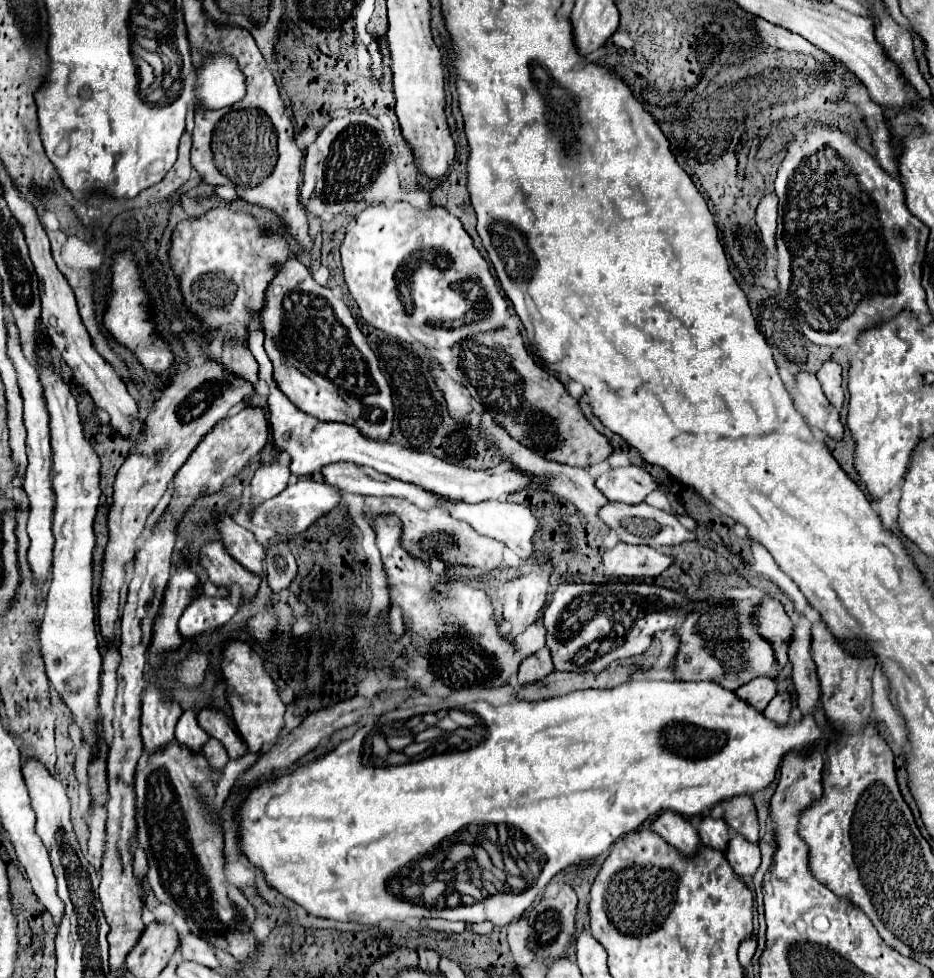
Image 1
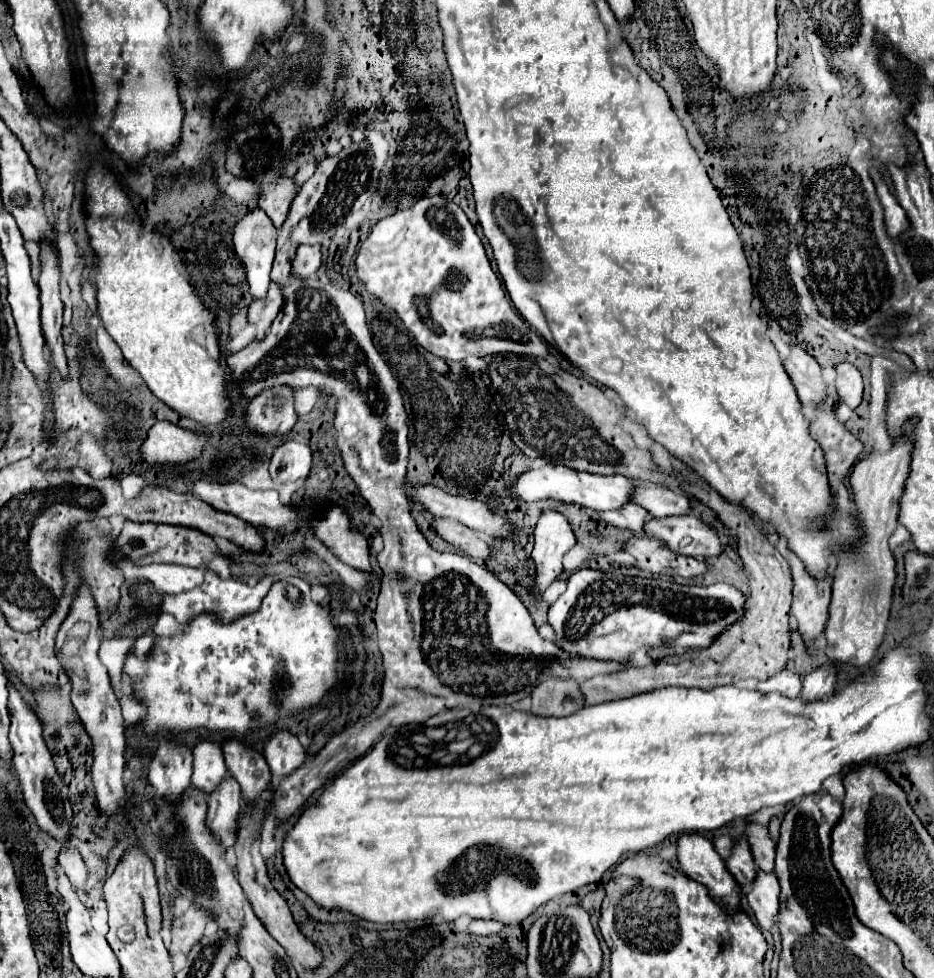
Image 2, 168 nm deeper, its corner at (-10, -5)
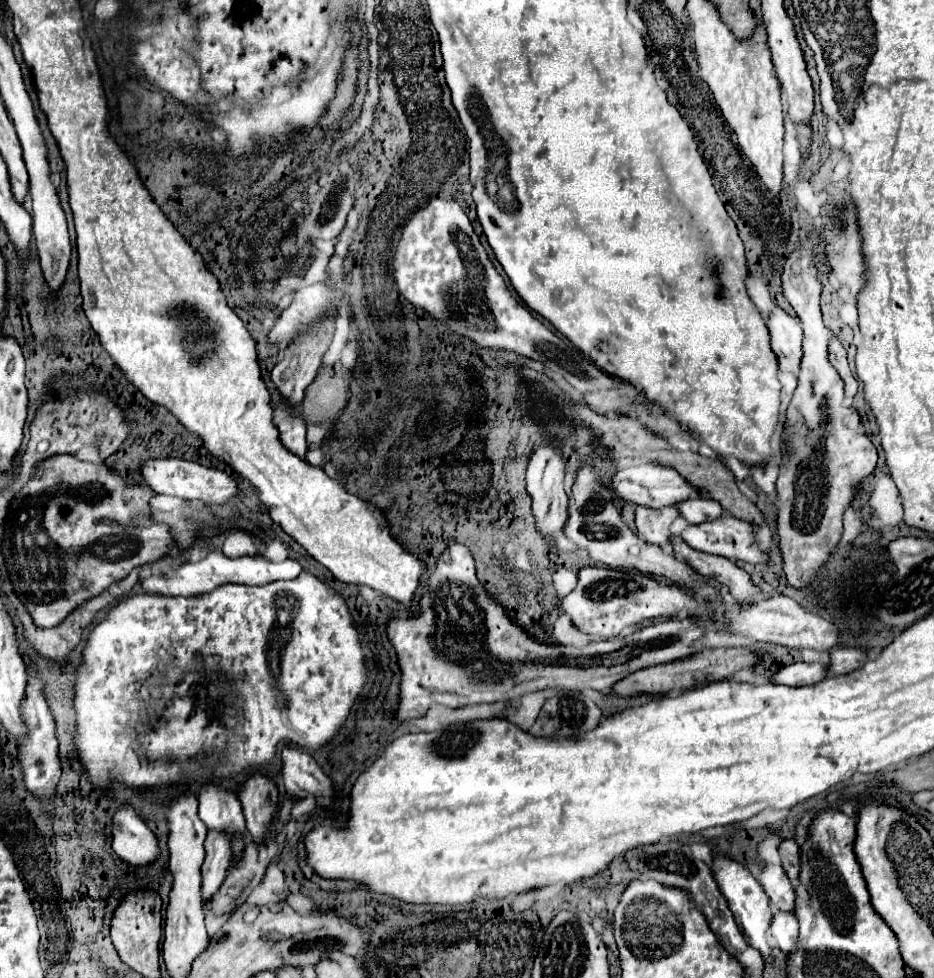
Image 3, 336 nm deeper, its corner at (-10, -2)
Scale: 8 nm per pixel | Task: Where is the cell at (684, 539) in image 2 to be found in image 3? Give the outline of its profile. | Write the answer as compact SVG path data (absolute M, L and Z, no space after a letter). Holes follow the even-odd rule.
M723 516L723 520L709 520L707 524L689 524L681 538L695 550L723 556L729 560L743 560L749 564L765 564L767 556L753 540L753 524Z

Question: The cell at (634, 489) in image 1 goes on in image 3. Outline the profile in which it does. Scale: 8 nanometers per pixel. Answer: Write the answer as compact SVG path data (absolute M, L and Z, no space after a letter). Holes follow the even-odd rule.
M691 498L675 504L679 514L689 522L689 524L701 524L707 520L713 520L723 514L723 508L715 500L705 500L705 498Z

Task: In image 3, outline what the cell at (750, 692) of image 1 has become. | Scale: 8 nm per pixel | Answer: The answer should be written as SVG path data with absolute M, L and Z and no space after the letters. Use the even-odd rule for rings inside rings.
M797 662L797 664L777 670L777 674L773 674L771 682L785 684L785 686L811 686L811 684L817 684L819 680L823 680L825 676L827 676L827 666Z

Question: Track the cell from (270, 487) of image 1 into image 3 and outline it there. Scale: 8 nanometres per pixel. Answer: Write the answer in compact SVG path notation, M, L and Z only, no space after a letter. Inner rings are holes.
M287 416L279 426L279 440L283 442L283 446L293 452L295 456L299 456L301 460L307 460L307 438L305 438L305 422L301 416Z

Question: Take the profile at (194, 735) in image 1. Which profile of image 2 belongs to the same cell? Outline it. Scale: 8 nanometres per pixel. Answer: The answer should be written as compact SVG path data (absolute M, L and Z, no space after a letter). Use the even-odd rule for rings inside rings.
M199 741L193 749L193 787L211 795L227 777L227 767L221 749L211 741Z

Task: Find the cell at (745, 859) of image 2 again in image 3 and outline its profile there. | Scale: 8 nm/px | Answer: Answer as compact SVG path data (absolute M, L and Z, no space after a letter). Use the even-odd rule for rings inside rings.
M765 864L759 872L759 882L763 886L763 890L767 892L769 900L781 908L781 910L793 910L795 906L795 894L793 894L793 886L787 880L785 872L781 866L773 866L773 864Z

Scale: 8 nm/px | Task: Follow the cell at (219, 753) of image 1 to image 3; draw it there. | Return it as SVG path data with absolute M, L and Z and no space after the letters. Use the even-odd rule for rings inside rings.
M207 832L205 840L205 862L201 868L203 874L203 900L209 900L221 886L227 868L231 866L231 846L227 844L227 836L219 836L219 832Z

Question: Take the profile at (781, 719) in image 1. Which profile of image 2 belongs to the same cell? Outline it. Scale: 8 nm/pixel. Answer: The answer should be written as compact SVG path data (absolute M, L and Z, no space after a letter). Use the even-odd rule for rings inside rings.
M835 665L827 667L817 667L803 679L803 699L821 699L823 695L829 695L835 689L839 669Z

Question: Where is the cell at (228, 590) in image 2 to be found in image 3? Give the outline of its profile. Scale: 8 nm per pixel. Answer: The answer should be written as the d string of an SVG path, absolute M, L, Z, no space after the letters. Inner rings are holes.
M211 550L203 560L189 562L179 566L171 572L171 576L163 574L151 574L141 578L141 586L147 592L159 592L161 596L201 596L203 592L211 592L223 584L235 582L235 584L253 584L263 586L275 580L291 580L299 576L301 566L297 560L283 560L283 562L267 562L263 556L241 556L241 558L227 558L219 550Z

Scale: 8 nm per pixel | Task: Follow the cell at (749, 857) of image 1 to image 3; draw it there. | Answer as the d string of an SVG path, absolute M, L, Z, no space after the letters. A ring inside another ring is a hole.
M773 908L771 936L773 936L773 944L781 948L785 954L793 952L799 936L797 916L793 912L779 912L779 908Z

